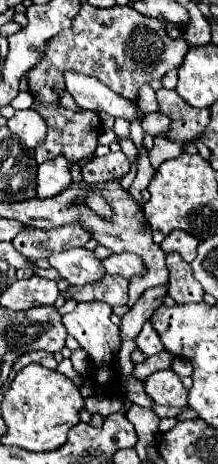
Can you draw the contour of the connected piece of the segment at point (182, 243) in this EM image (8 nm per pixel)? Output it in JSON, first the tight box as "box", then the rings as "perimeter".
{"box":[161,230,199,262],"perimeter":[[[173,230],[161,242],[161,248],[165,252],[179,252],[185,262],[193,262],[193,258],[197,256],[197,246],[199,246],[199,240],[187,232],[183,232],[183,230]]]}

